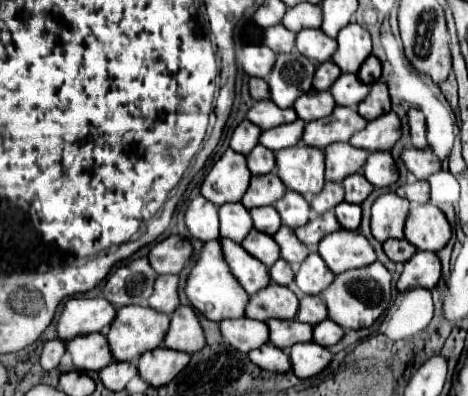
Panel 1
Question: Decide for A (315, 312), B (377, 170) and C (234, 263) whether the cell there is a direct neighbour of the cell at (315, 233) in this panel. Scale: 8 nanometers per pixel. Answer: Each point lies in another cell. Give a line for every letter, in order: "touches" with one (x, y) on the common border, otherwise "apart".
A: apart
B: apart
C: apart

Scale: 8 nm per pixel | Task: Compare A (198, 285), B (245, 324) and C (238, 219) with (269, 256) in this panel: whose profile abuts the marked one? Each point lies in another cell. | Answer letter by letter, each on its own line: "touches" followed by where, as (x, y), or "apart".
A: apart
B: apart
C: touches (246, 234)

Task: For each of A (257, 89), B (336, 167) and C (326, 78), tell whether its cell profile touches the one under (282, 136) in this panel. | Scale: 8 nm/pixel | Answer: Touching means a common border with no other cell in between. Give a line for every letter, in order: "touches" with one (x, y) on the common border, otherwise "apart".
A: apart
B: apart
C: apart

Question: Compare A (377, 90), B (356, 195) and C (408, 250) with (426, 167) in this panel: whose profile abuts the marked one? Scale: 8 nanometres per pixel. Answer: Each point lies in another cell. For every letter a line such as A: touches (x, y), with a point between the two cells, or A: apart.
A: apart
B: apart
C: apart

